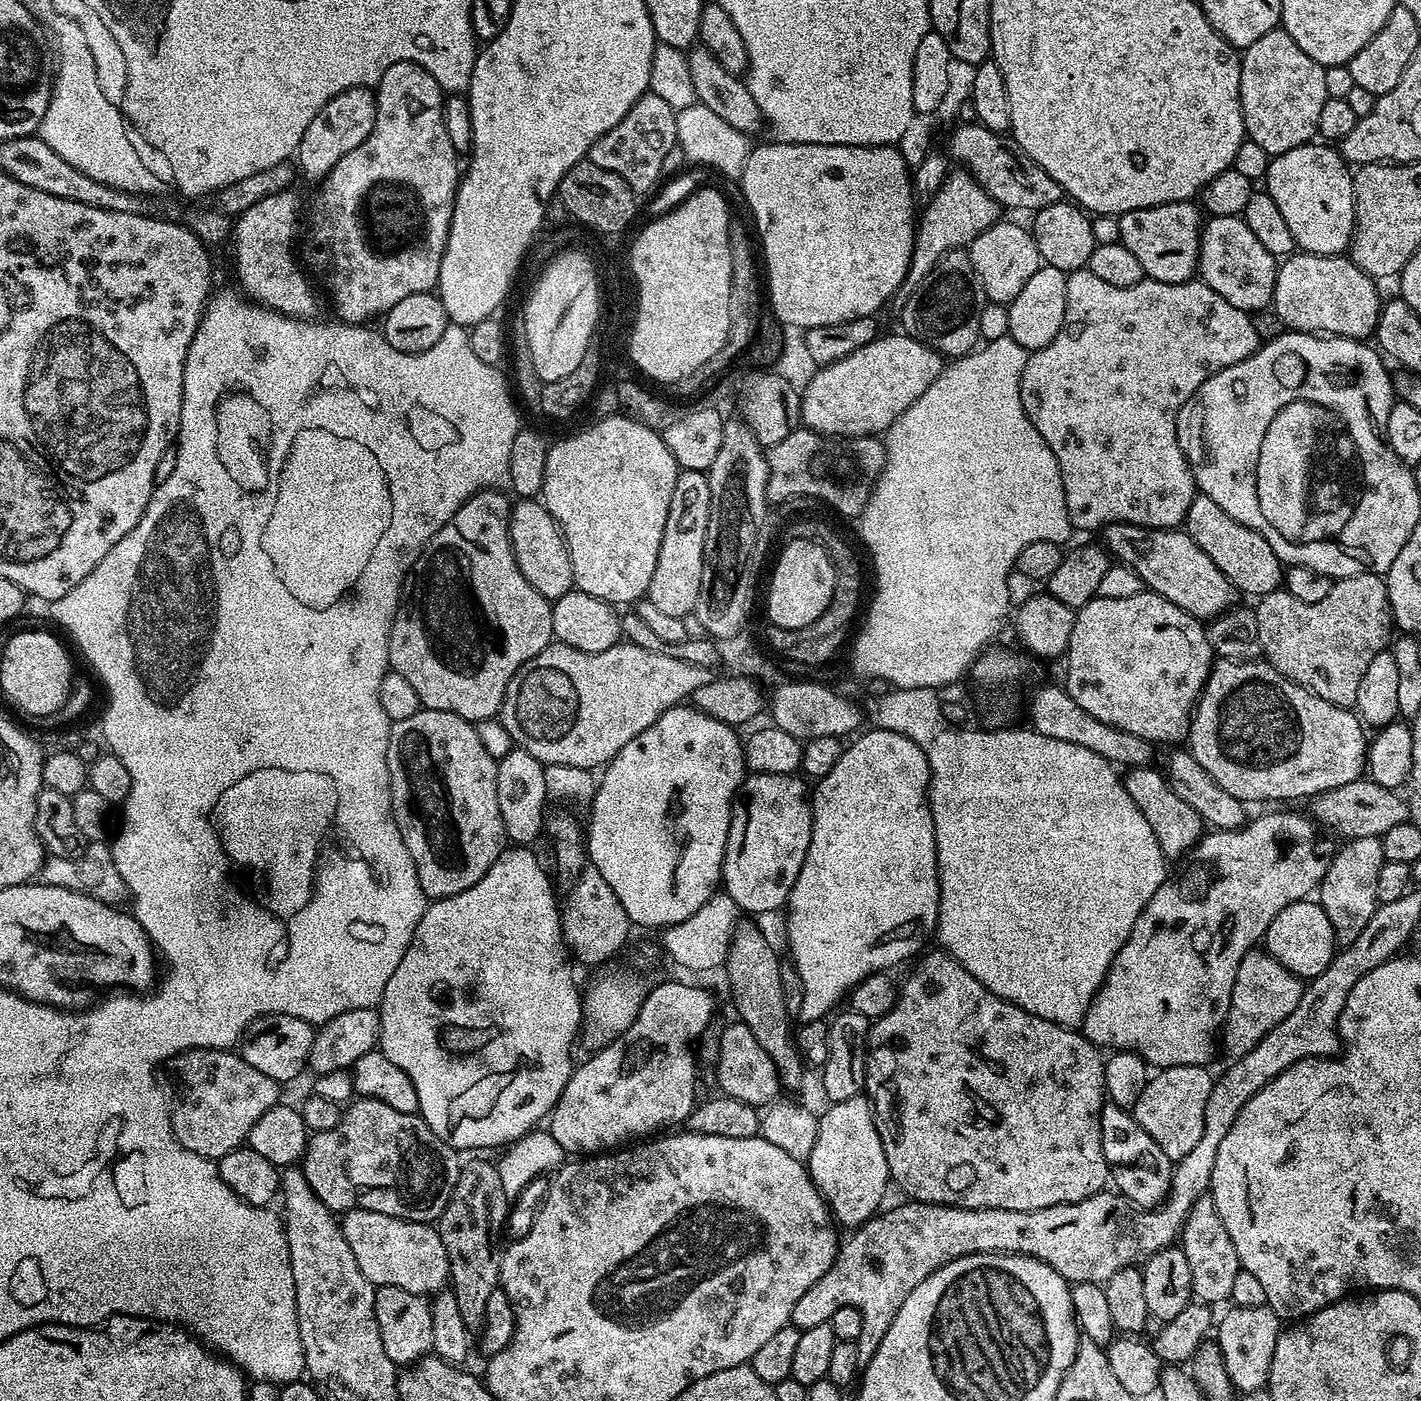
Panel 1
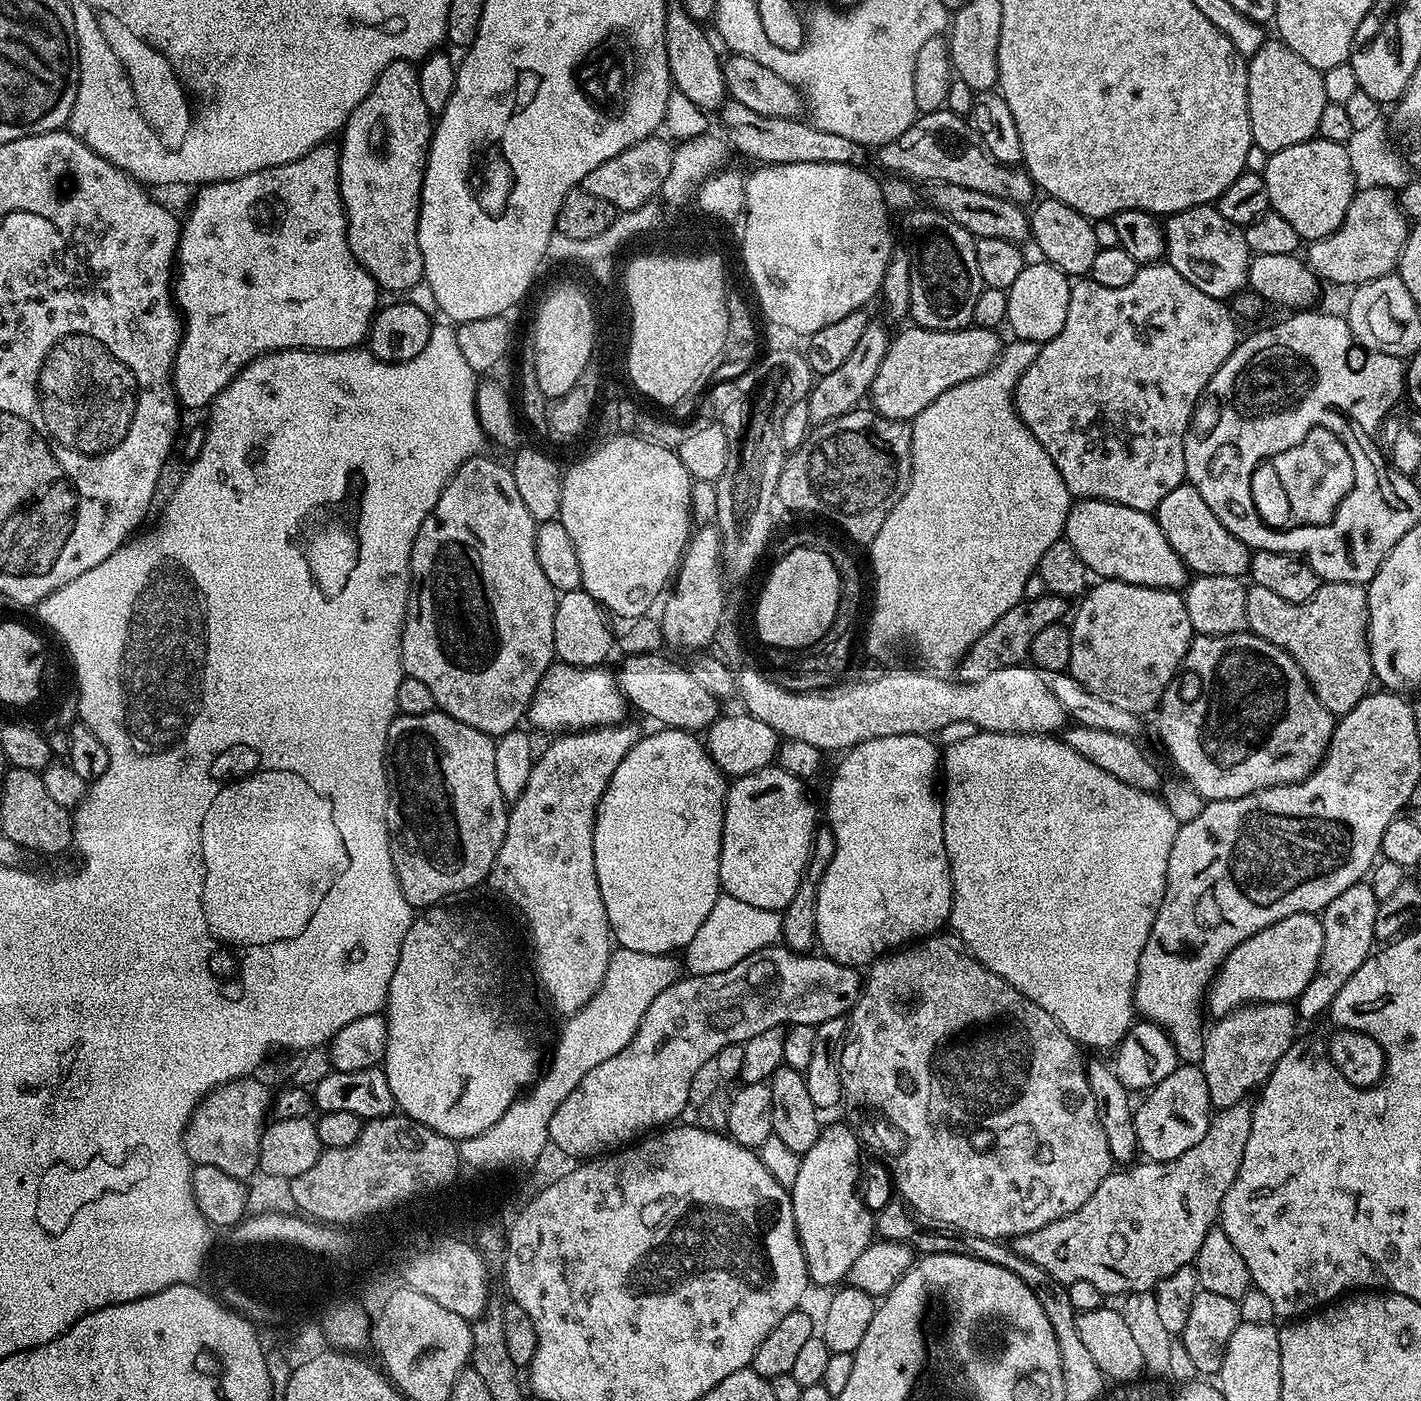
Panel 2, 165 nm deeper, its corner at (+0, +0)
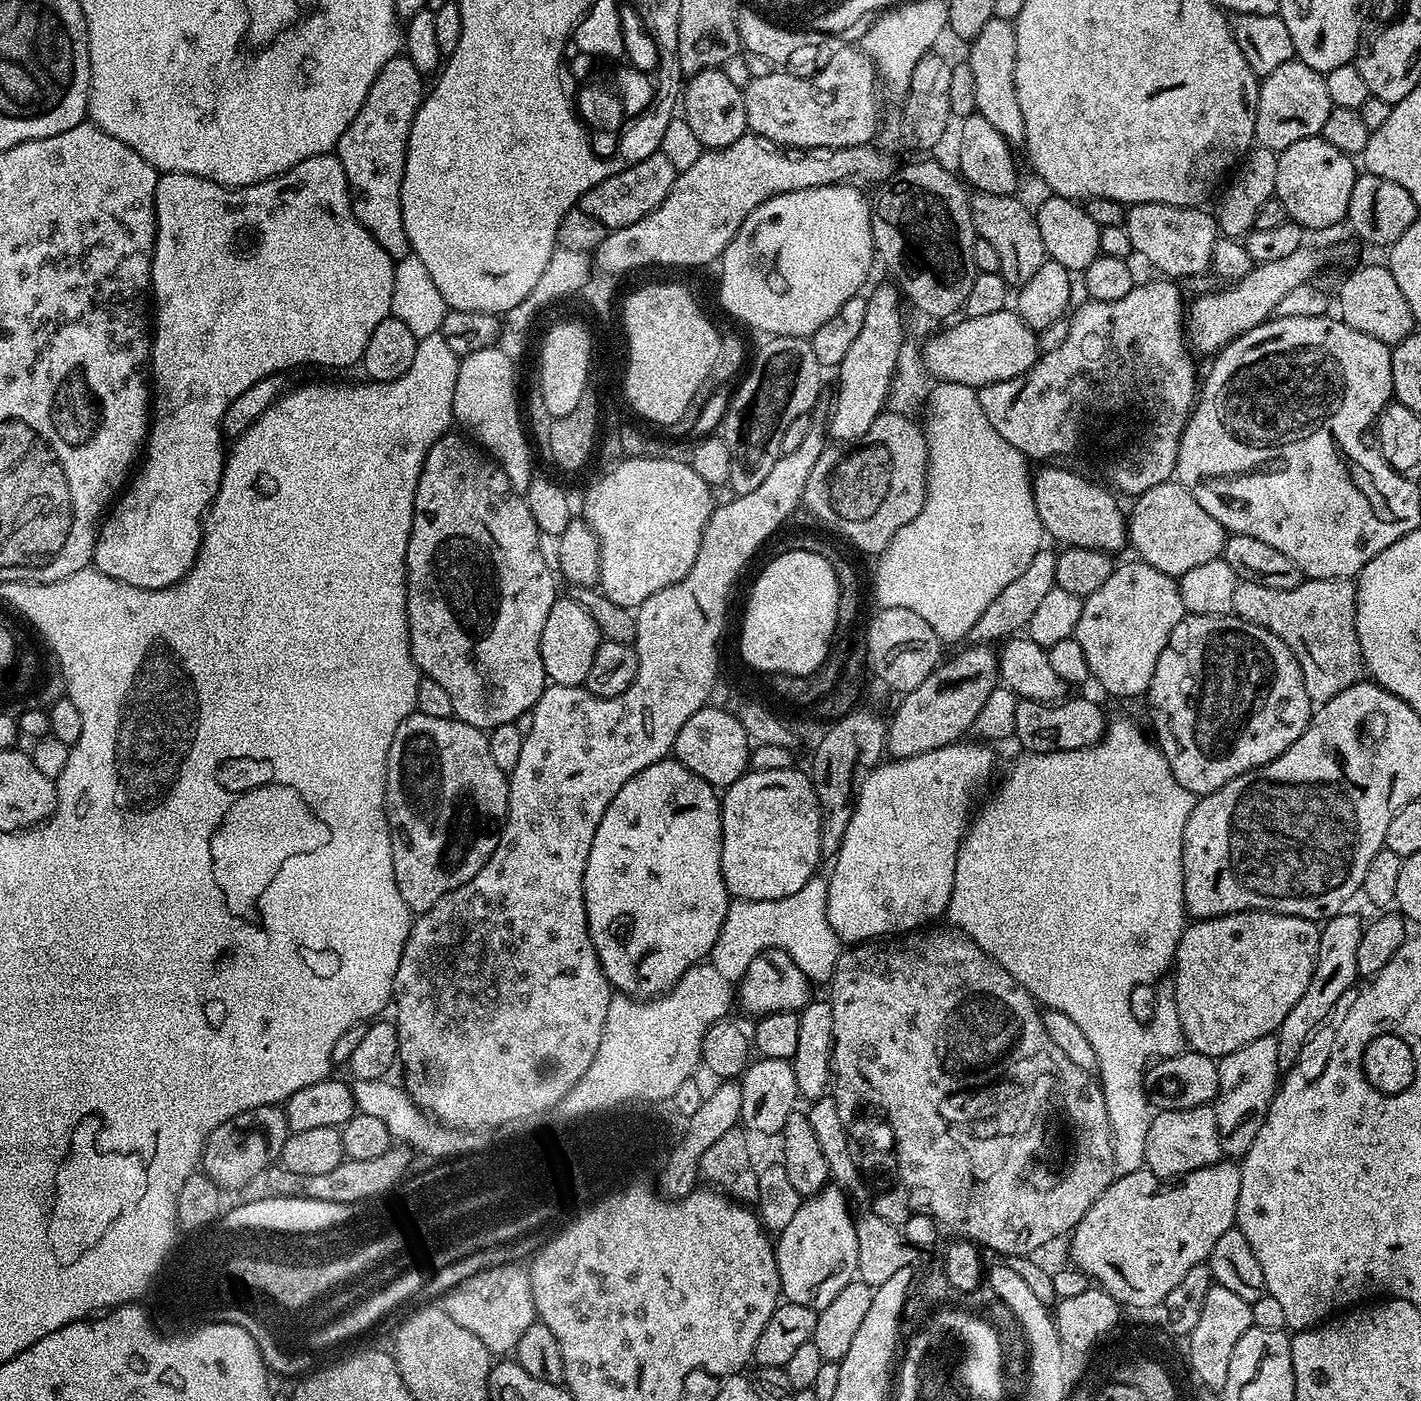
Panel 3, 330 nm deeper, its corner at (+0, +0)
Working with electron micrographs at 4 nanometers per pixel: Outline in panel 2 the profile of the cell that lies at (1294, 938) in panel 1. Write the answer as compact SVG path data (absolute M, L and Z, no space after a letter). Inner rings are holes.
M1303 912L1302 914L1290 914L1246 938L1225 958L1220 969L1212 977L1206 997L1206 1008L1209 1013L1213 1012L1213 1017L1219 1018L1231 1012L1233 1008L1240 1007L1241 1004L1259 1002L1262 1004L1287 1004L1300 999L1302 990L1310 986L1314 974L1318 970L1318 958L1322 958L1322 919L1319 915Z

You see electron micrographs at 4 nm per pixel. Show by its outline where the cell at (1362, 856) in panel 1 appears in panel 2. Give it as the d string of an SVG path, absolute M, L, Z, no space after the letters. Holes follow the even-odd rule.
M1361 882L1350 886L1350 890L1342 890L1342 894L1338 894L1338 898L1334 898L1334 902L1330 902L1324 907L1322 913L1322 958L1318 958L1318 970L1314 974L1310 986L1306 986L1306 990L1302 990L1300 999L1294 1004L1301 1021L1312 1020L1315 1016L1322 1015L1323 1012L1325 1015L1331 1009L1338 990L1342 990L1342 986L1346 986L1346 982L1350 982L1350 978L1354 978L1354 970L1358 970L1358 966L1362 966L1362 962L1366 962L1372 955L1374 951L1372 943L1376 944L1378 940L1375 934L1377 905L1371 883Z

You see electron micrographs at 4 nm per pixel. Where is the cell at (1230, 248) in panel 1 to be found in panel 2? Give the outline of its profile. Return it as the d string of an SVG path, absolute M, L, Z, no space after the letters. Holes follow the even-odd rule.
M1199 204L1181 212L1173 212L1163 221L1166 263L1174 266L1190 286L1198 286L1202 294L1227 301L1235 292L1248 287L1248 267L1253 252L1246 246L1244 228L1226 222L1212 204Z

